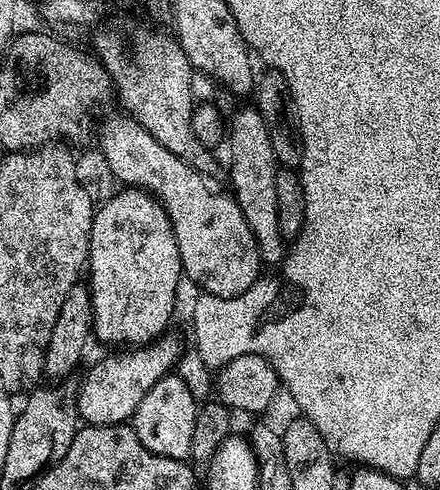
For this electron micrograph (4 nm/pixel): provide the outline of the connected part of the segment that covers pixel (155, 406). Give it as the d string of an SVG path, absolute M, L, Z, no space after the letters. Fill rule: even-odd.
M167 375L150 388L148 395L140 399L140 407L136 407L132 424L140 443L148 447L156 455L164 455L168 459L186 461L192 451L192 433L196 431L196 415L200 401L194 398L192 390L186 386L182 377Z

